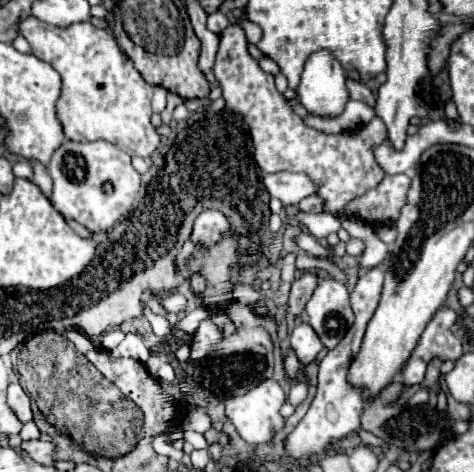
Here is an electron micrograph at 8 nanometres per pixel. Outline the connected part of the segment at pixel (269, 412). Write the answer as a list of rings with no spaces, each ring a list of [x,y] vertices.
[[[268,379],[264,383],[260,383],[258,387],[254,387],[252,391],[248,391],[246,395],[240,397],[230,397],[226,399],[226,415],[228,419],[234,423],[238,435],[250,443],[250,445],[264,445],[270,443],[274,439],[274,435],[284,427],[284,417],[280,415],[280,407],[284,405],[286,395],[280,389],[280,385],[274,379]]]

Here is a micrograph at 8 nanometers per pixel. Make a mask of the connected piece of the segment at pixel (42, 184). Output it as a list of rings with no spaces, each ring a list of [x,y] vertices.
[[[30,161],[30,163],[34,165],[34,177],[32,177],[32,181],[42,189],[42,193],[46,197],[50,197],[52,195],[52,179],[50,179],[50,175],[46,173],[46,169],[38,161]]]

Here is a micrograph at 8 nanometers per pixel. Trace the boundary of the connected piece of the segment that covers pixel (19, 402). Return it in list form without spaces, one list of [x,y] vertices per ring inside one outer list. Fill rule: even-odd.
[[[18,379],[10,381],[8,385],[8,403],[10,407],[16,411],[16,415],[20,417],[20,421],[30,421],[32,419],[32,411],[30,411],[30,397],[28,393],[20,387]]]

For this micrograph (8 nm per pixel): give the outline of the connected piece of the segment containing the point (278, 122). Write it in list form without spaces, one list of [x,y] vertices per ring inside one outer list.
[[[238,23],[228,25],[224,33],[220,33],[220,47],[212,73],[222,87],[226,109],[232,117],[242,121],[244,129],[250,133],[254,159],[264,175],[278,171],[306,173],[312,181],[316,181],[314,195],[320,197],[324,201],[324,209],[334,215],[338,215],[348,201],[364,195],[384,179],[384,169],[380,169],[372,157],[372,149],[386,139],[386,125],[382,119],[372,117],[368,125],[336,135],[328,135],[306,125],[276,89],[274,75],[262,71],[258,61],[248,53],[248,39]]]

